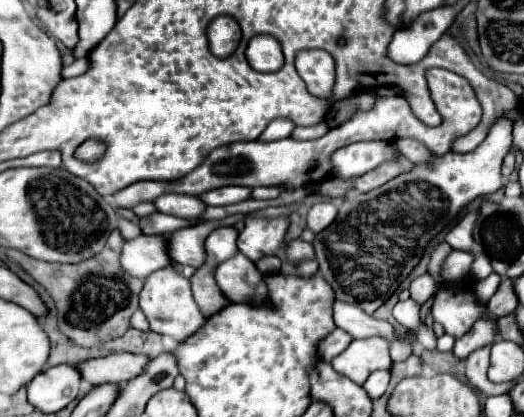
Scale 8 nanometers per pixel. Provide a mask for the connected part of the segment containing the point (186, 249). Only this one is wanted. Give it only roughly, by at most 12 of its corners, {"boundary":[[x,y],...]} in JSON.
{"boundary":[[243,216],[197,224],[165,236],[173,264],[193,268],[205,262],[205,238]]}

